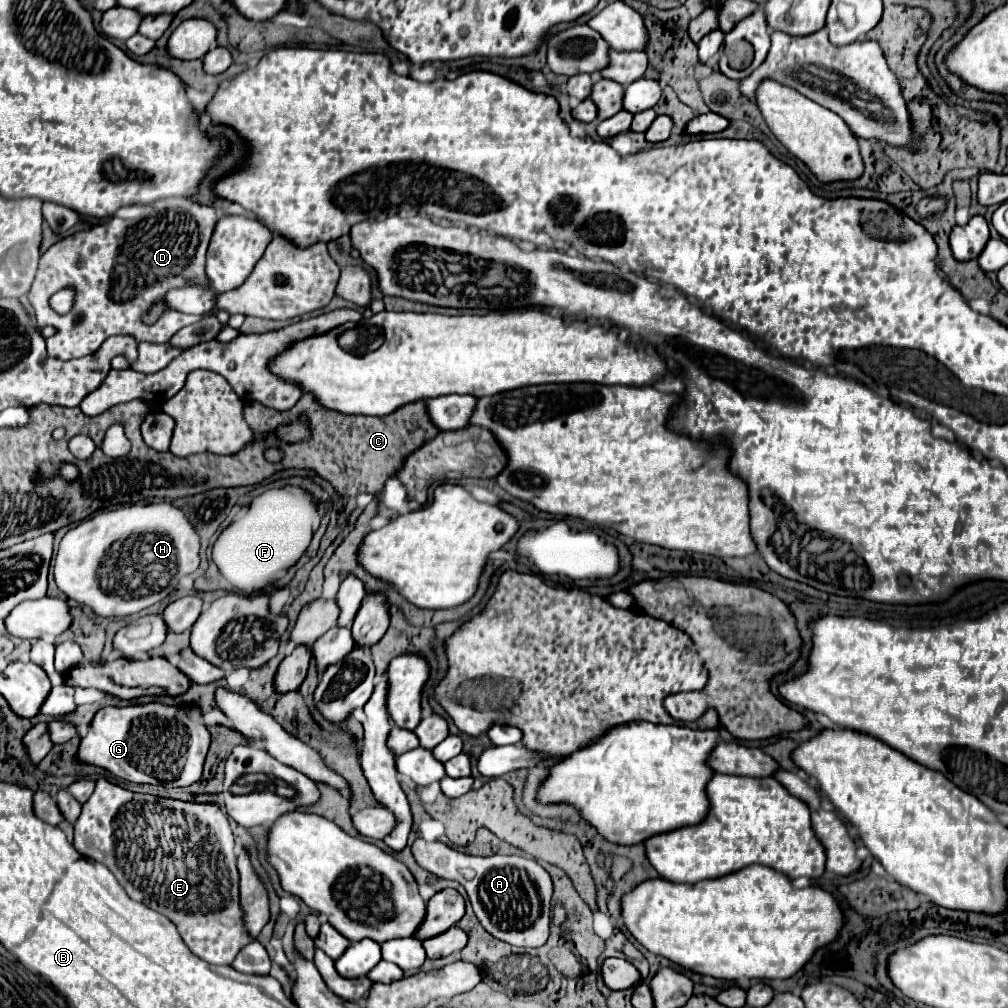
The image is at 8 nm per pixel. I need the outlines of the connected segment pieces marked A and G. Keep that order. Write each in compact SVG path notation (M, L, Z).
M422 838L412 844L414 860L420 868L436 874L438 878L456 880L464 886L472 910L482 928L494 938L510 946L544 946L550 936L552 920L552 880L546 870L530 858L522 856L470 856L458 852L444 842L426 842Z
M164 704L124 706L124 708L108 706L108 708L102 708L96 712L90 732L80 742L76 760L82 764L104 768L126 782L186 788L200 780L208 746L210 746L210 734L206 730L206 726L200 724L198 708L194 712L192 708L176 708L176 706L164 706Z

